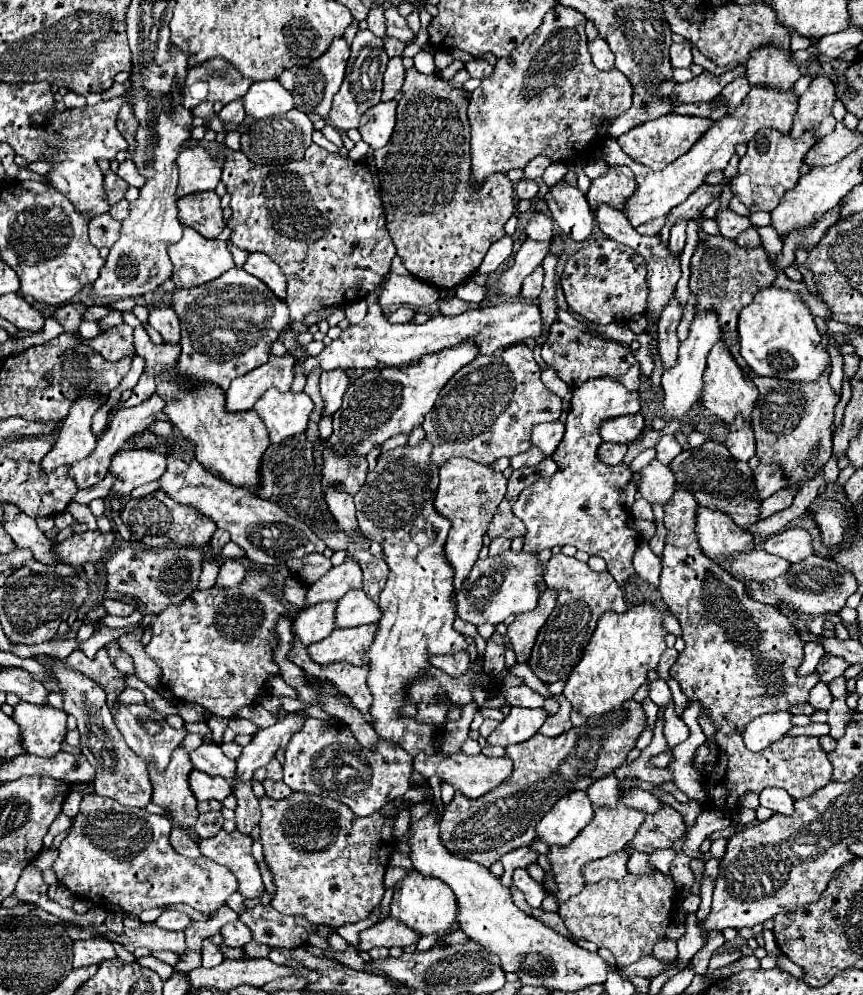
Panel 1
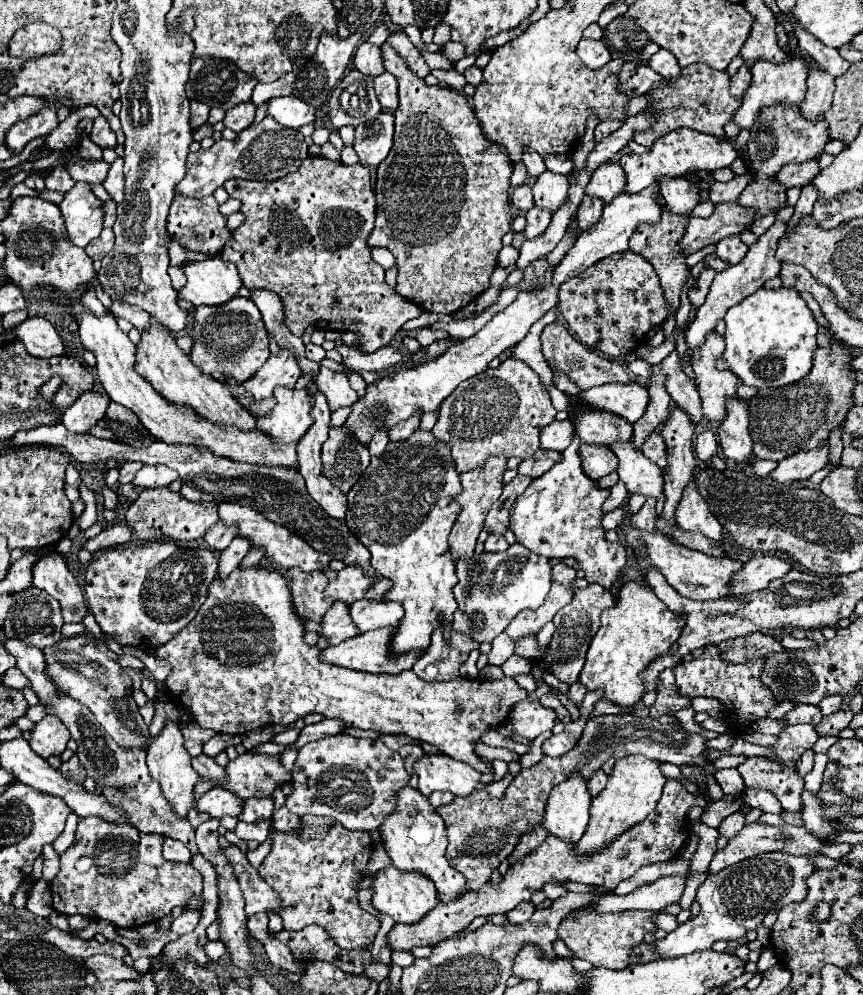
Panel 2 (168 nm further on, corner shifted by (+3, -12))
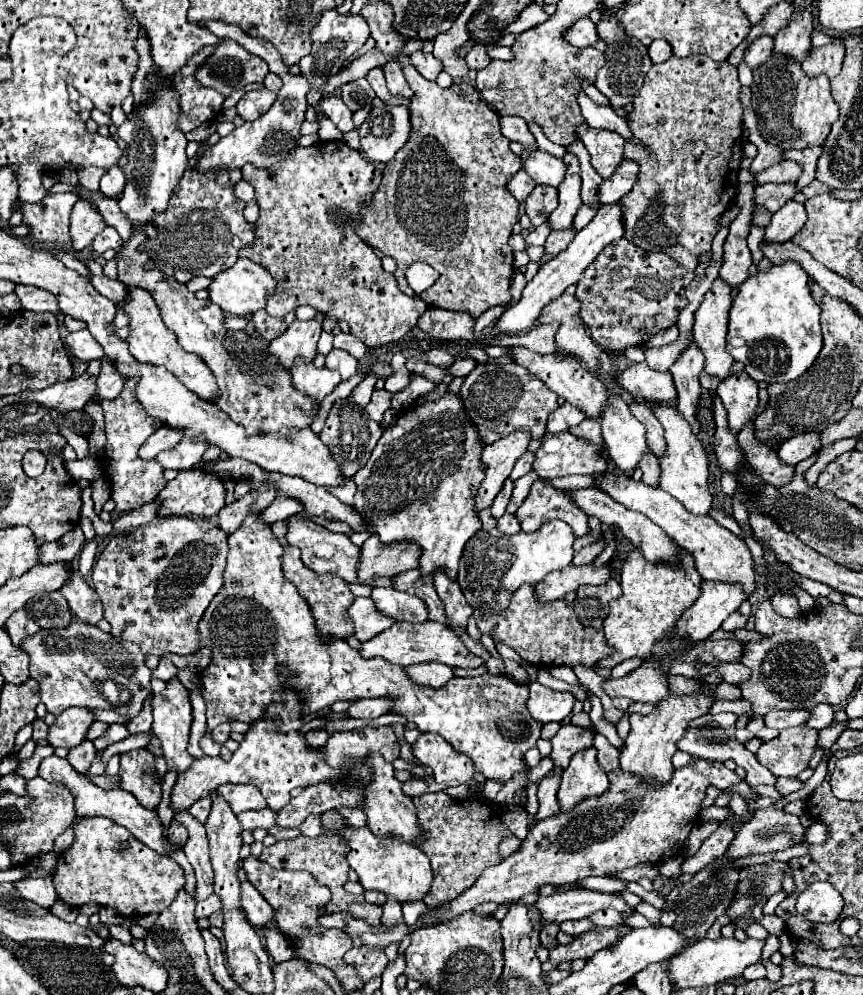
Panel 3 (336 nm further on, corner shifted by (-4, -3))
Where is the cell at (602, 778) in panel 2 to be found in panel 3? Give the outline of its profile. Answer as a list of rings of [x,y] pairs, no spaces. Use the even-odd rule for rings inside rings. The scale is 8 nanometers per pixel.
[[[602,734],[594,736],[594,748],[598,750],[598,762],[604,772],[612,772],[620,766],[620,762],[618,762],[620,750],[616,750]]]

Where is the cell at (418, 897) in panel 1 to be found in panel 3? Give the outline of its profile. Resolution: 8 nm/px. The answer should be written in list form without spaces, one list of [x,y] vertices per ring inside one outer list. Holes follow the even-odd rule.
[[[308,816],[304,820],[304,826],[300,826],[300,832],[304,836],[320,836],[320,834],[336,834],[344,838],[350,846],[350,852],[346,854],[346,860],[350,868],[360,876],[360,884],[366,890],[382,890],[388,896],[394,896],[398,902],[406,900],[422,900],[428,886],[432,884],[432,868],[428,862],[428,856],[422,854],[416,846],[410,842],[404,842],[402,838],[378,838],[372,830],[364,828],[340,828],[340,830],[324,830],[320,816]]]

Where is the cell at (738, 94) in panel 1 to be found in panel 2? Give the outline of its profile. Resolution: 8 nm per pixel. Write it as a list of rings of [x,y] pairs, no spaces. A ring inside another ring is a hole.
[[[743,65],[743,67],[731,77],[731,95],[739,99],[749,85],[751,85],[751,71],[745,71],[745,65]]]

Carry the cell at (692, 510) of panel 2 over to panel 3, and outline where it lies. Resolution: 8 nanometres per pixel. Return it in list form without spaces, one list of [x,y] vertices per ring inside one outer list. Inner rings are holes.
[[[648,402],[652,414],[658,418],[658,422],[664,428],[666,438],[666,450],[664,456],[658,458],[660,462],[660,488],[666,490],[670,496],[674,496],[678,502],[688,508],[692,514],[708,514],[712,508],[712,496],[708,490],[708,460],[706,452],[700,444],[700,440],[694,436],[692,426],[680,416],[680,412],[666,404],[654,404]]]

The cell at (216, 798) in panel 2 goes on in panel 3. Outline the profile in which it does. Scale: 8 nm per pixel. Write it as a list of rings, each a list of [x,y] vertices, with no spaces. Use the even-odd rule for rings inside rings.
[[[224,784],[216,790],[224,800],[230,802],[230,808],[234,814],[246,812],[246,810],[262,810],[266,808],[266,800],[260,794],[256,786],[246,786],[246,784]]]

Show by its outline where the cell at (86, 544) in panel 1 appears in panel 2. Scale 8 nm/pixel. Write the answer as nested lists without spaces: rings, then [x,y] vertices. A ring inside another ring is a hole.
[[[115,523],[111,527],[105,527],[97,537],[87,539],[87,543],[83,545],[83,549],[87,549],[89,553],[97,553],[97,551],[103,551],[103,549],[111,549],[111,547],[123,545],[131,537],[133,537],[133,533],[131,533],[131,529],[127,525]]]

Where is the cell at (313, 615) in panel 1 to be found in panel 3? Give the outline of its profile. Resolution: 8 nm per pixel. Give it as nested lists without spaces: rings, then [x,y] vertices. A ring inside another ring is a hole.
[[[356,598],[352,608],[348,610],[354,628],[356,628],[356,638],[360,642],[368,642],[370,638],[378,636],[386,628],[390,628],[396,620],[390,616],[384,616],[372,602],[372,598]]]

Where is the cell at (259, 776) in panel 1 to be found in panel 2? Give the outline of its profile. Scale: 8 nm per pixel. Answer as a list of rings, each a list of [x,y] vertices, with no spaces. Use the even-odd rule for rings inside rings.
[[[251,797],[245,801],[245,807],[239,815],[239,821],[253,823],[257,819],[271,819],[273,813],[273,797]]]

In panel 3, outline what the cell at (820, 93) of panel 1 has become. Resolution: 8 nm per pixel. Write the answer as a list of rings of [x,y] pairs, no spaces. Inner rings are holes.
[[[826,44],[826,46],[812,46],[808,52],[808,58],[804,58],[802,70],[808,76],[826,74],[828,78],[834,78],[840,72],[844,60],[844,46],[842,44]]]

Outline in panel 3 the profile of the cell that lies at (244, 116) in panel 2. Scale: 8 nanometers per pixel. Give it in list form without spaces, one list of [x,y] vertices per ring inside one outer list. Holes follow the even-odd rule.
[[[266,88],[246,92],[244,98],[236,104],[238,116],[242,120],[248,120],[248,122],[258,120],[262,114],[268,112],[268,108],[274,104],[274,100],[276,100],[276,92],[270,92]]]

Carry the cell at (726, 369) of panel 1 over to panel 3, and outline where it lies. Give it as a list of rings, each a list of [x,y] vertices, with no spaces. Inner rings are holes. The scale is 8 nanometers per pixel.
[[[716,278],[712,288],[704,294],[702,304],[694,312],[694,340],[700,346],[700,350],[706,356],[706,366],[704,370],[716,378],[726,378],[730,374],[730,366],[734,358],[726,352],[726,330],[728,330],[728,310],[732,304],[732,286],[728,286],[722,278]]]

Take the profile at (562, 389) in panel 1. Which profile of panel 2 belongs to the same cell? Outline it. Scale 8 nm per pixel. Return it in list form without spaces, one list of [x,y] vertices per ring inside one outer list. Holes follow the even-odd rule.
[[[551,309],[541,321],[537,321],[537,323],[531,327],[531,331],[527,333],[527,337],[525,337],[521,343],[517,343],[517,345],[513,347],[513,353],[511,353],[513,357],[523,359],[523,361],[539,375],[543,387],[551,387],[551,385],[553,385],[553,373],[549,371],[549,365],[545,365],[545,357],[543,357],[543,353],[541,353],[539,335],[541,335],[543,327],[545,327],[547,323],[551,323],[553,319],[555,319],[555,309]]]

